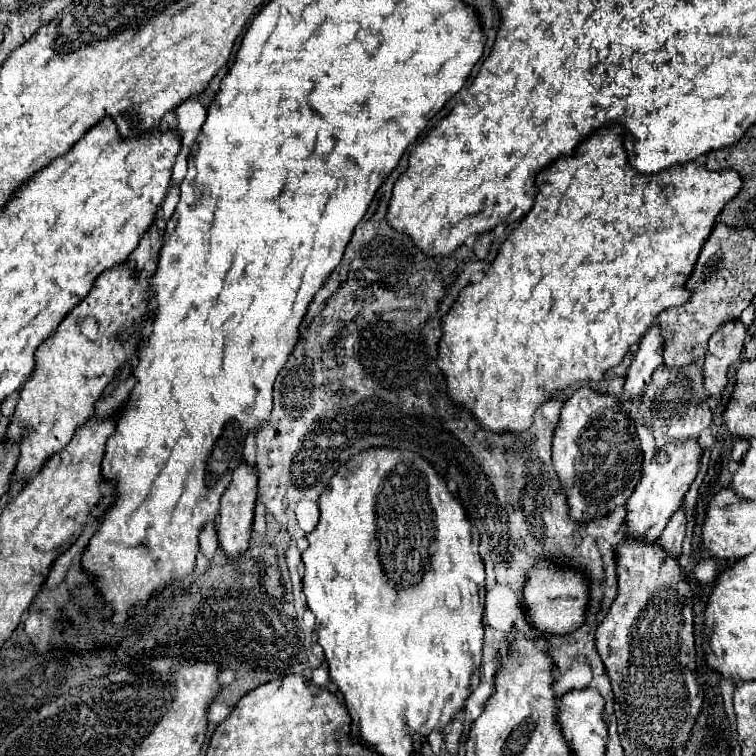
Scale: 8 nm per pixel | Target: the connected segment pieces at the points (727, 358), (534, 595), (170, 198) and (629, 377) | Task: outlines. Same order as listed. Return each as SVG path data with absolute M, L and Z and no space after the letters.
M729 321L723 323L709 339L709 351L705 355L703 365L703 379L705 379L705 391L711 397L723 391L727 383L727 369L739 359L745 335L747 331L739 321Z
M539 563L529 573L523 599L525 605L529 607L531 623L537 631L569 633L583 623L583 615L587 607L587 581L583 581L579 573L571 573L569 569L551 569L551 565L547 563Z
M173 187L173 189L167 193L167 197L165 197L163 205L161 205L161 211L163 211L163 219L165 219L165 221L173 215L173 209L175 209L177 201L179 201L179 189Z
M653 325L643 341L639 343L639 349L631 361L631 367L627 369L625 375L625 385L623 385L623 393L621 393L621 401L629 401L635 399L643 393L643 389L647 387L647 383L651 381L651 373L663 363L663 345L659 339L659 327Z

